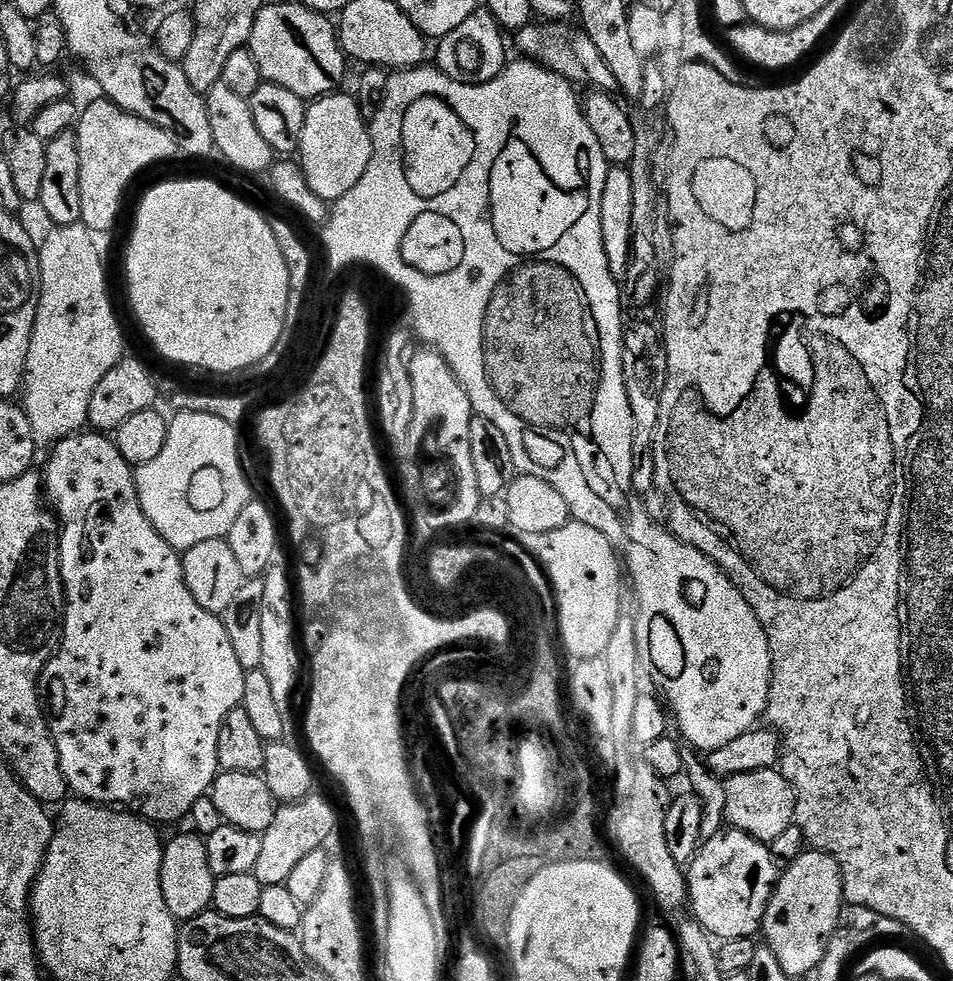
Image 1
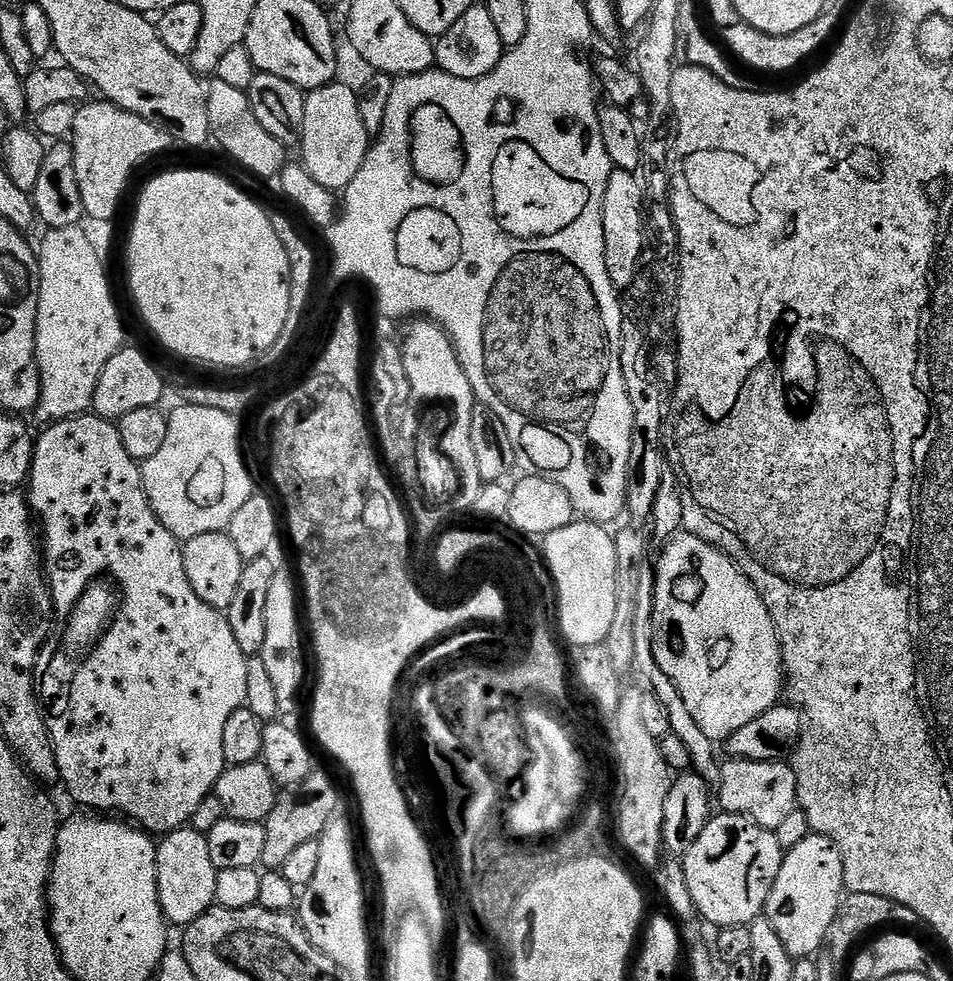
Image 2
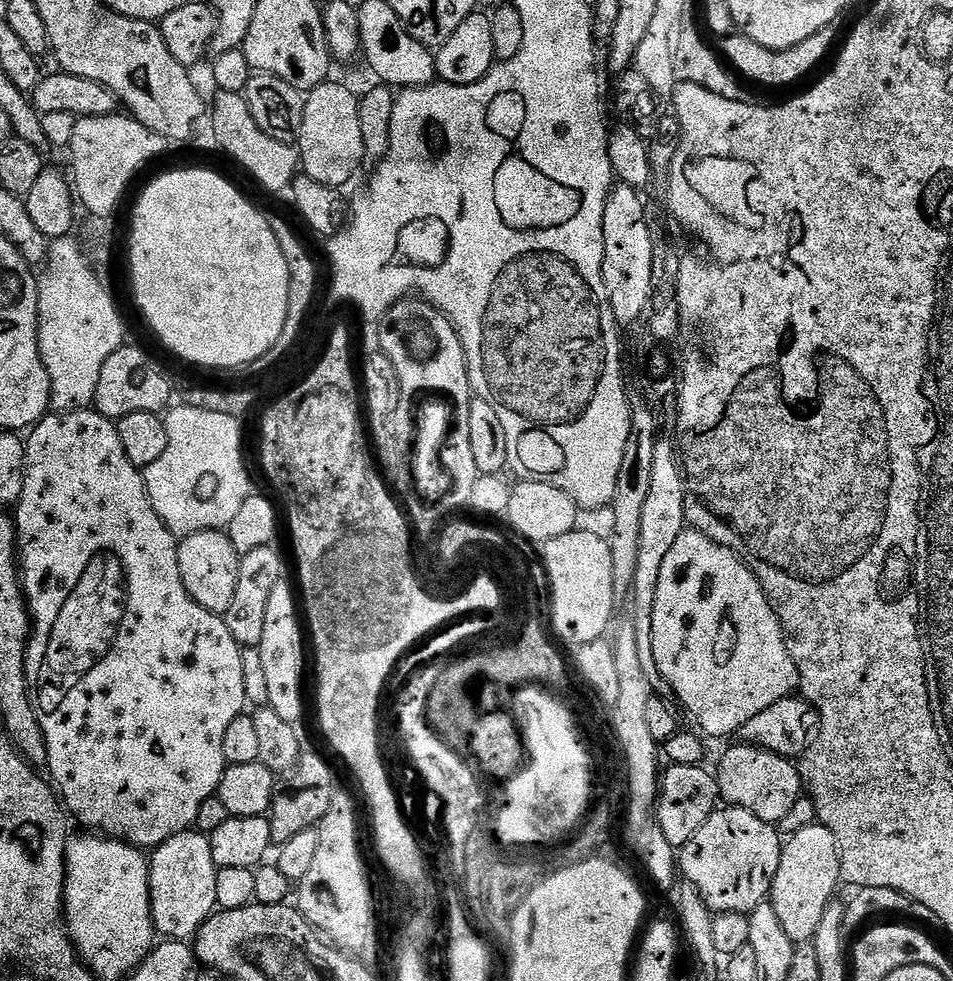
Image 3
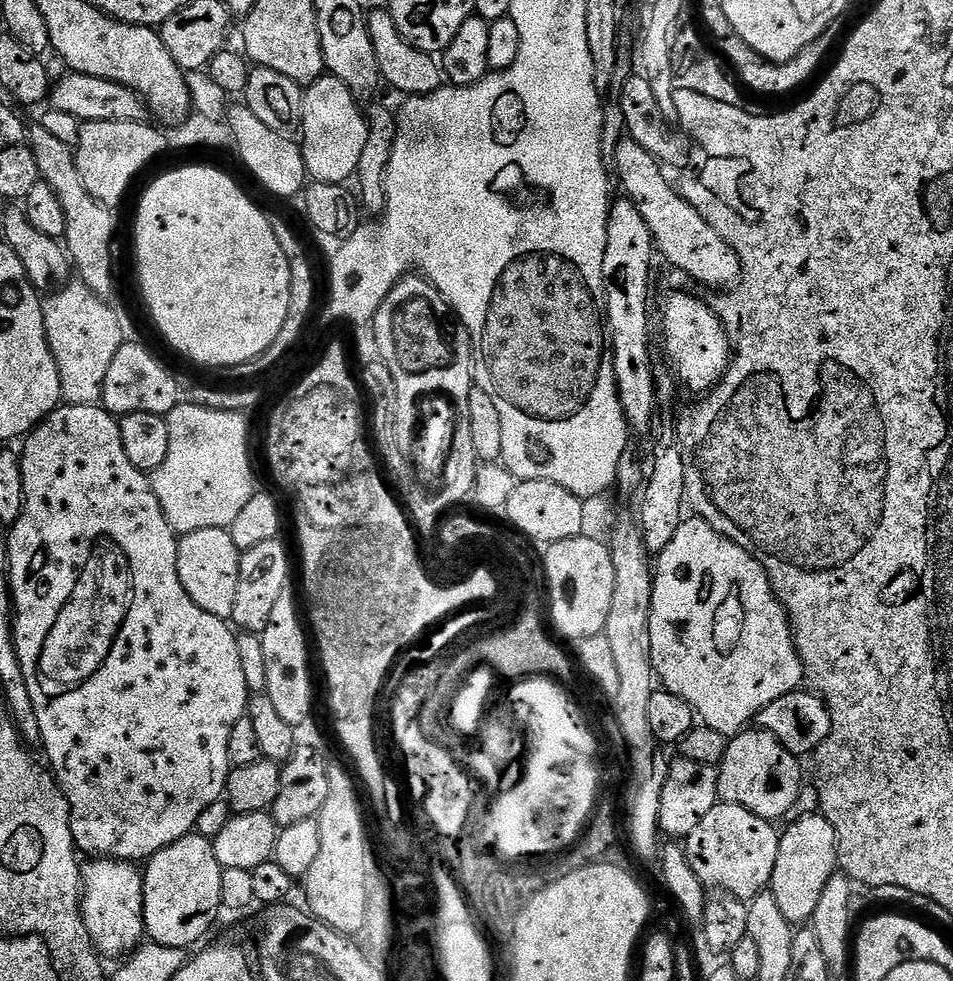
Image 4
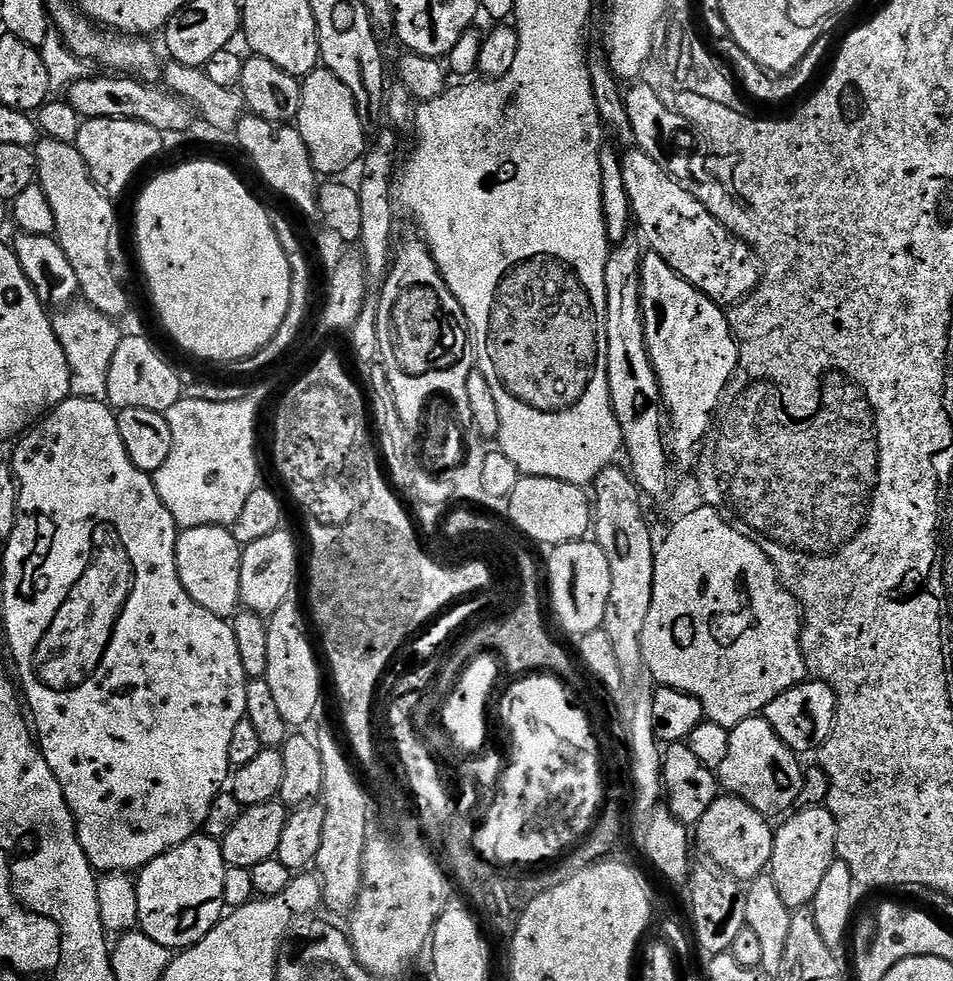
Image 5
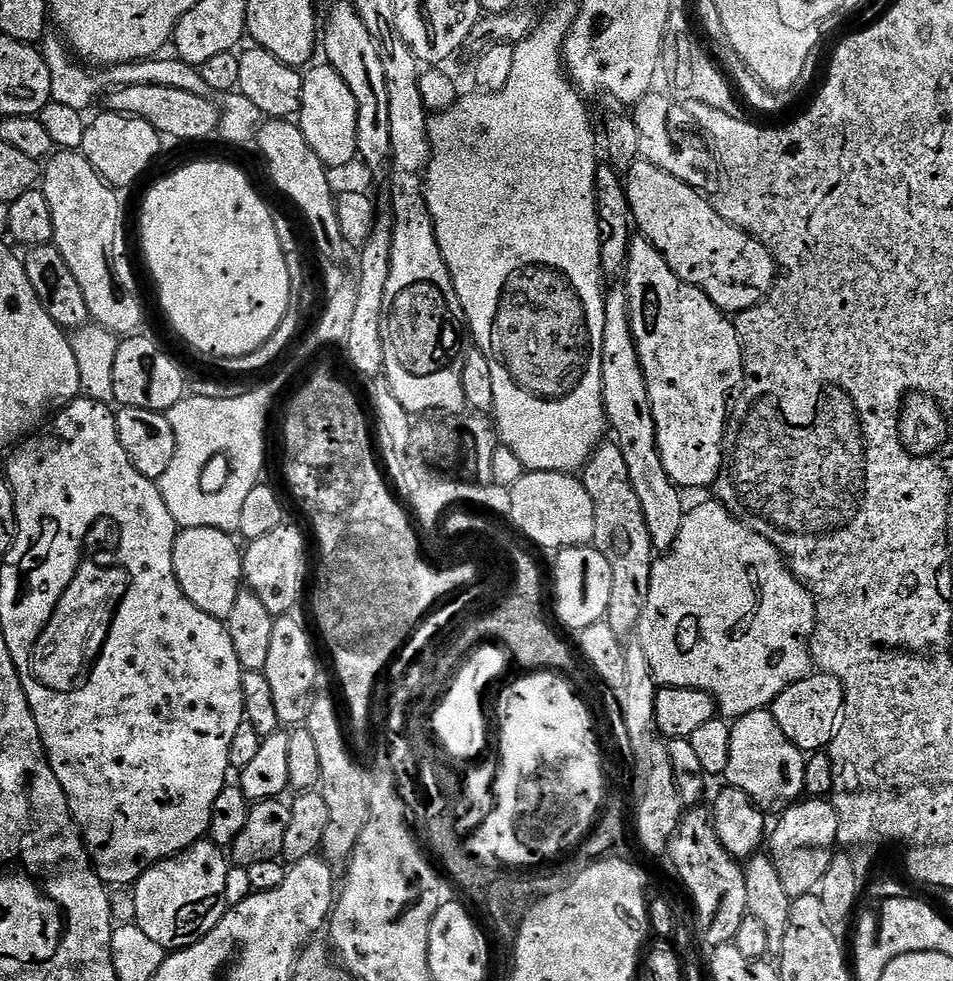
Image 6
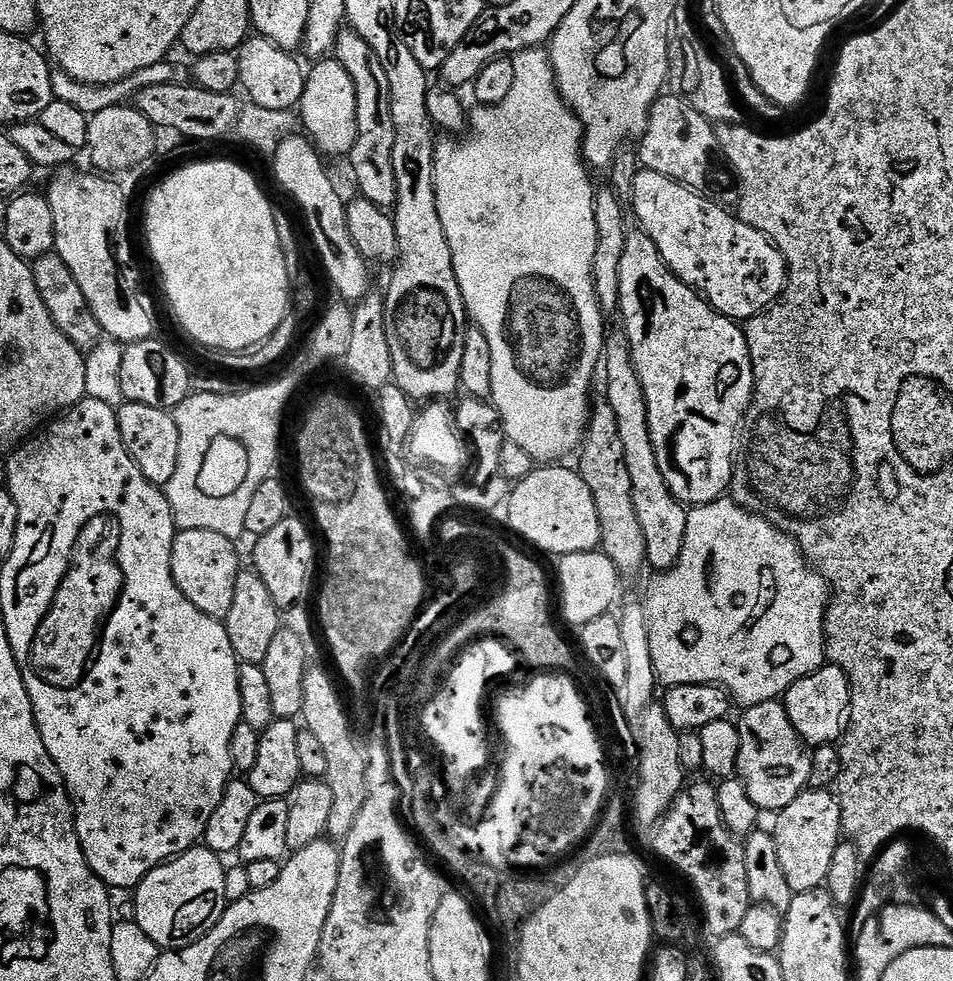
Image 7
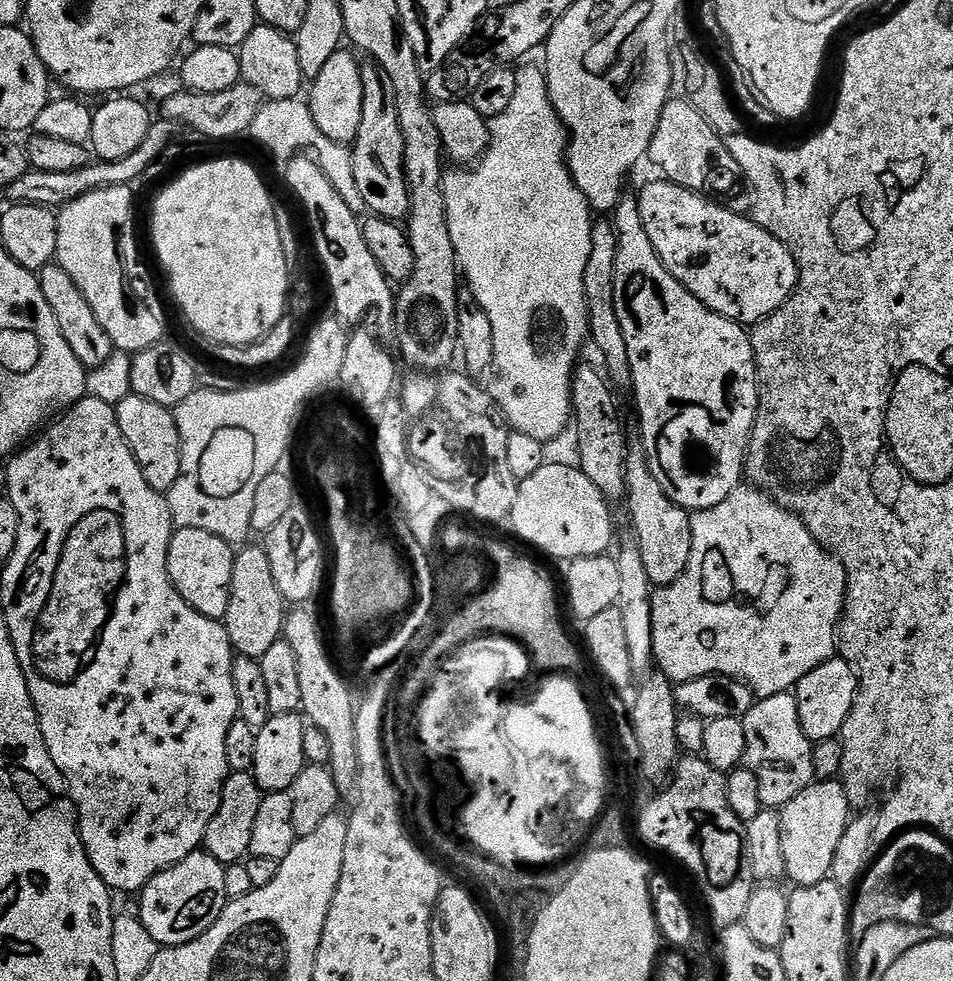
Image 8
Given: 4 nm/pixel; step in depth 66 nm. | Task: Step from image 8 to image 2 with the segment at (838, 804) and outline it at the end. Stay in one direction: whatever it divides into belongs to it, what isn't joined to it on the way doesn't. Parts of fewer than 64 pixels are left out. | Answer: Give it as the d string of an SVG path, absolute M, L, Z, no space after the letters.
M809 834L798 846L785 851L782 870L778 870L778 878L770 890L764 916L793 958L812 958L820 947L825 947L845 892L844 863L836 843L825 836Z

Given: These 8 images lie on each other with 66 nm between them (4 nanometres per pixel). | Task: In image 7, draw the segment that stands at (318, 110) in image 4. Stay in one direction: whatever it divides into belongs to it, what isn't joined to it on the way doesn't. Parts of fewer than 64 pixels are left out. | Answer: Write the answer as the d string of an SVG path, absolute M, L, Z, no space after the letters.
M335 58L315 61L311 67L307 69L304 93L298 105L303 131L325 157L347 157L358 134L358 102L354 94L354 78L346 74L346 66L339 64Z

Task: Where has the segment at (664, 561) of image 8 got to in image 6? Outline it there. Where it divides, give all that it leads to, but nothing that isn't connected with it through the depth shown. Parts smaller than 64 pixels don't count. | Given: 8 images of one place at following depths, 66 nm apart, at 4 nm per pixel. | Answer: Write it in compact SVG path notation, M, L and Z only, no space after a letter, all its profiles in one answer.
M623 287L609 291L604 297L604 309L606 330L602 342L602 390L605 412L613 433L616 432L616 443L622 450L631 485L642 505L652 547L657 553L663 554L674 546L679 531L682 530L686 507L684 508L684 500L680 497L683 496L681 489L673 484L662 466L662 458L656 445L653 407L650 406L646 378L634 342L627 291Z

